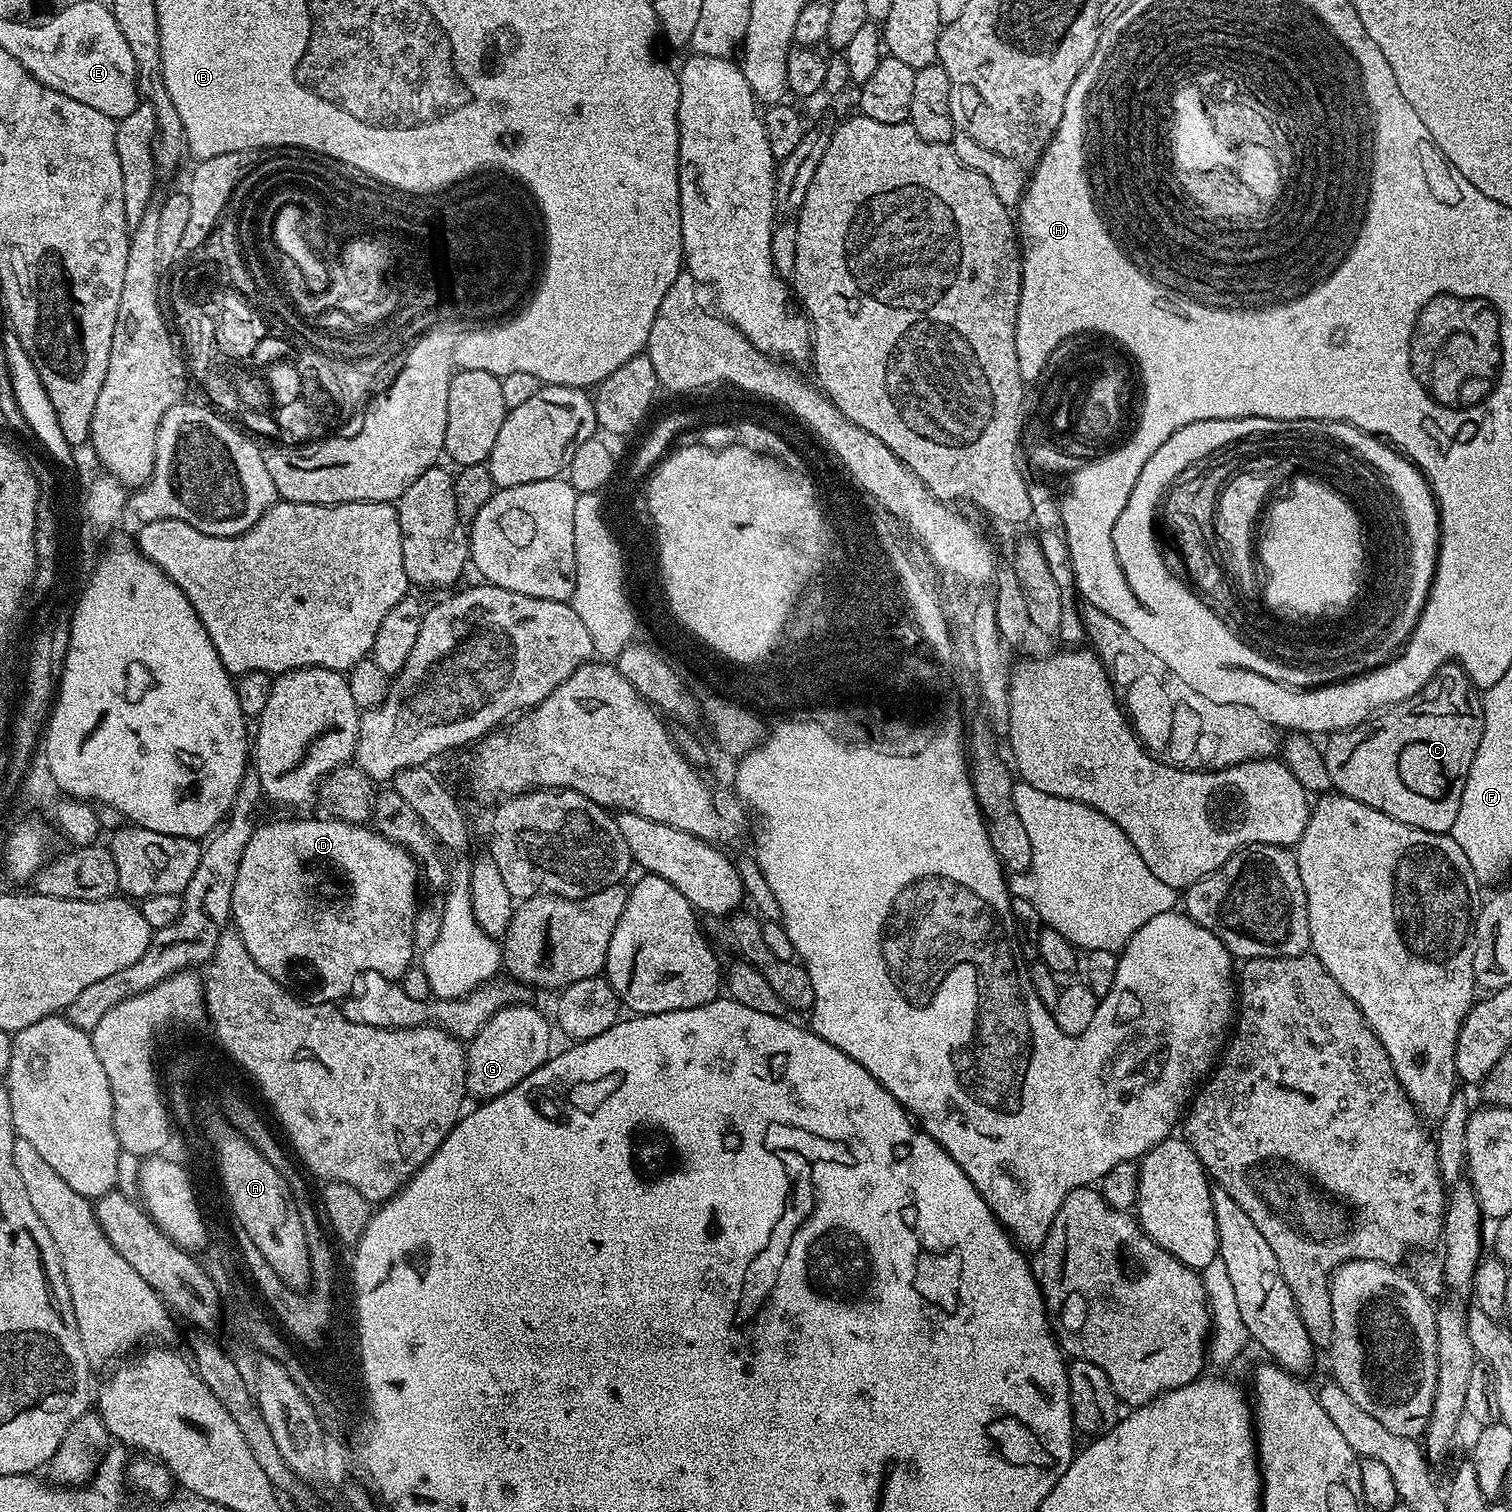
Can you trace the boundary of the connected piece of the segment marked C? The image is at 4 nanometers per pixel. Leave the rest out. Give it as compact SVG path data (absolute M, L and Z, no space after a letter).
M1455 662L1443 664L1436 675L1416 696L1395 705L1394 711L1380 728L1367 732L1367 727L1333 732L1323 745L1326 770L1330 770L1332 787L1339 795L1349 796L1374 810L1382 810L1390 818L1423 832L1451 833L1458 818L1458 806L1474 762L1484 729L1484 702L1475 684Z

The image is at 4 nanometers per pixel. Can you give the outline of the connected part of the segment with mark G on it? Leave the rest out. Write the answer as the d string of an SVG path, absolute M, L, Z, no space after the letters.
M506 1003L487 1020L486 1026L465 1047L465 1093L471 1099L478 1098L482 1102L492 1100L518 1086L522 1078L530 1078L530 1074L534 1074L534 1070L538 1070L550 1058L553 1051L551 1031L549 1017L547 1020L538 1009L528 1004Z

